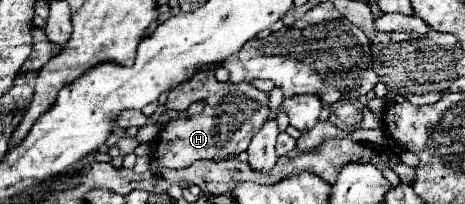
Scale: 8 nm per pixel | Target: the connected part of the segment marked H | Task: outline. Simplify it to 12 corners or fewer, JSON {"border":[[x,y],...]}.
{"border":[[201,70],[171,90],[152,163],[182,169],[249,148],[271,110],[250,83]]}

